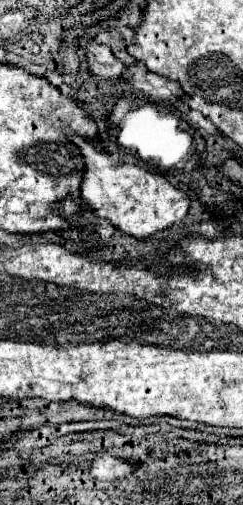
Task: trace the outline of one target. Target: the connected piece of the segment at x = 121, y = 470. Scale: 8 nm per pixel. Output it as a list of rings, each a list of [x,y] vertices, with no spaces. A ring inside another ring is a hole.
[[[100,455],[92,461],[90,475],[92,475],[92,479],[98,479],[98,481],[116,483],[116,481],[128,477],[134,469],[136,469],[136,465],[130,465],[124,459],[118,459],[112,455]]]

